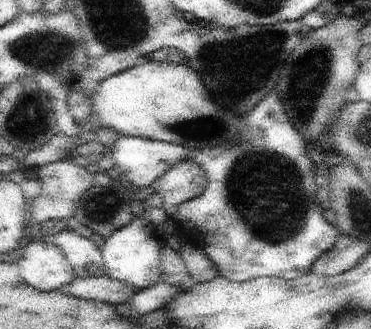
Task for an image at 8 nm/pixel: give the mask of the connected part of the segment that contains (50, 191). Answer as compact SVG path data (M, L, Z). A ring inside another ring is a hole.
M71 157L41 168L32 170L42 182L42 193L28 206L29 216L34 227L42 222L73 217L74 208L81 197L95 182L94 169L75 164Z

